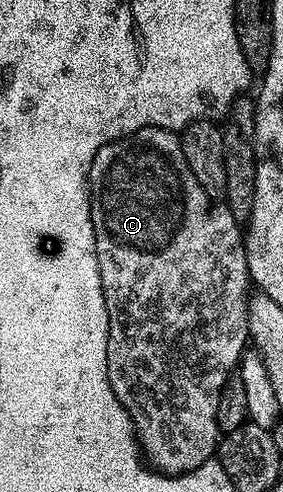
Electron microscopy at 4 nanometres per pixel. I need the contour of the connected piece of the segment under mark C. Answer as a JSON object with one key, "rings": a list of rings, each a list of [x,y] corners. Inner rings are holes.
{"rings":[[[141,128],[131,136],[123,136],[121,140],[105,144],[92,162],[88,183],[90,213],[96,238],[96,258],[100,266],[100,282],[108,306],[108,382],[118,401],[128,410],[143,457],[159,472],[167,474],[195,472],[205,460],[215,455],[220,443],[216,418],[220,394],[226,381],[237,369],[238,361],[242,359],[243,351],[250,338],[248,297],[252,292],[252,281],[246,261],[243,229],[225,203],[211,198],[204,190],[204,186],[196,182],[196,174],[192,174],[184,158],[181,139],[173,131],[165,128]]]}

